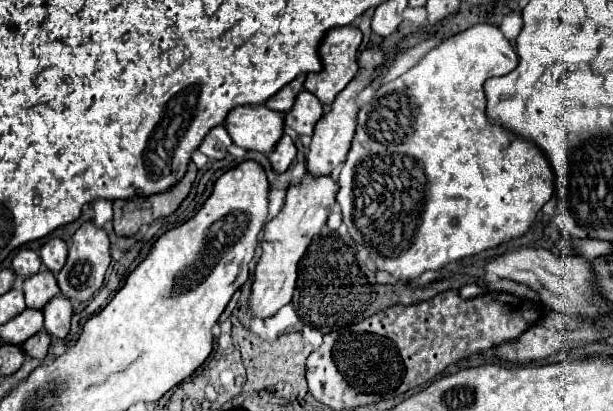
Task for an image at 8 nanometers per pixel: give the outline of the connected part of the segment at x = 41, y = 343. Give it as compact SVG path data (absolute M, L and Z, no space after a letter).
M38 331L36 335L32 335L28 341L24 341L24 351L28 357L38 357L44 359L48 353L48 345L50 345L50 335L46 331Z

